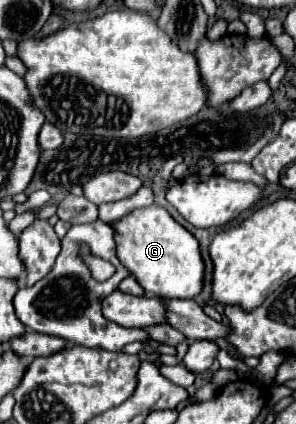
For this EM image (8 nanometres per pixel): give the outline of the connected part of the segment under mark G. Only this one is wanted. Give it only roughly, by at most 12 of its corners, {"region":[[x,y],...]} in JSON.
{"region":[[160,205],[114,225],[116,257],[156,297],[202,289],[198,241]]}

